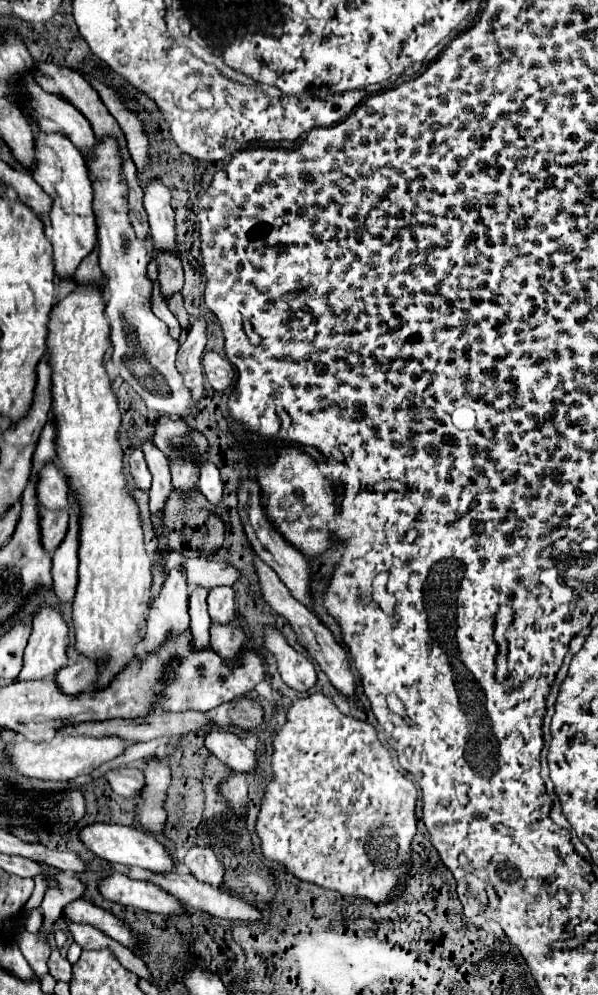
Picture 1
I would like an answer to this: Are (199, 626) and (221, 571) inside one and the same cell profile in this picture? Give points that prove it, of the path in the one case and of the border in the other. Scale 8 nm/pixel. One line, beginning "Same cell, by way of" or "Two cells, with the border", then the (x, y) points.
Two cells, with the border (191, 590), (193, 588), (196, 588), (197, 586), (200, 586), (210, 591)

